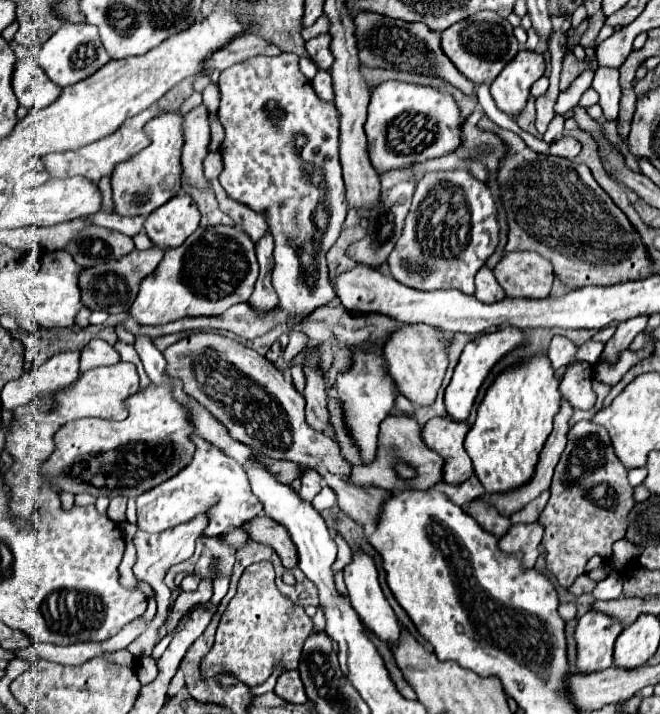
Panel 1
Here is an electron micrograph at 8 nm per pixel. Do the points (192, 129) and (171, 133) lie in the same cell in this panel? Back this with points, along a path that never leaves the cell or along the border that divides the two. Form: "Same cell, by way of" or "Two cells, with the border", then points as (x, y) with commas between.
Two cells, with the border (182, 174), (181, 155), (182, 148), (184, 145), (182, 128), (183, 112)

